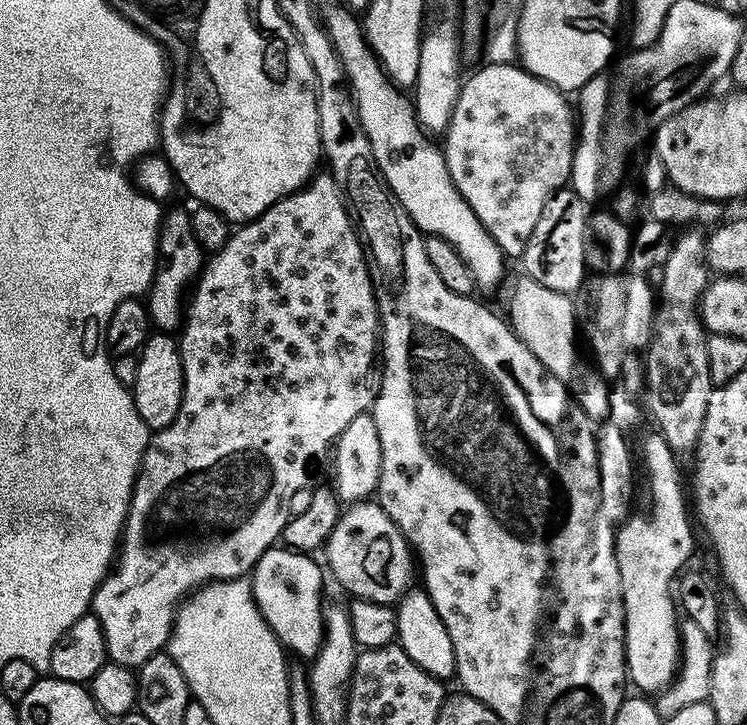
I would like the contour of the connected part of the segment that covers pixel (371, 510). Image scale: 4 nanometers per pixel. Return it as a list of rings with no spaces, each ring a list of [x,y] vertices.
[[[374,500],[355,501],[341,511],[322,554],[335,580],[357,599],[392,604],[413,583],[414,554],[408,541]]]

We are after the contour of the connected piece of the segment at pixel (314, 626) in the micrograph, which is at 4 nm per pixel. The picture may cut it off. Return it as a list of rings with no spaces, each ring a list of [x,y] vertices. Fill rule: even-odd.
[[[287,546],[267,548],[250,573],[252,593],[258,610],[281,644],[296,658],[315,658],[324,640],[324,609],[320,595],[324,592],[324,576],[313,557]]]

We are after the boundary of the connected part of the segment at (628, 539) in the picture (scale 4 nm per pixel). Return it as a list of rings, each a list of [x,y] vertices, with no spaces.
[[[658,430],[651,431],[641,438],[640,448],[638,444],[638,460],[642,465],[643,479],[644,476],[648,479],[648,500],[652,505],[649,506],[648,512],[642,513],[641,516],[639,514],[629,516],[614,532],[618,574],[624,595],[626,676],[631,683],[633,680],[640,687],[637,689],[644,694],[656,694],[667,688],[676,679],[680,666],[680,629],[678,604],[674,599],[674,577],[685,567],[684,559],[692,552],[693,524],[690,519],[690,504],[686,499],[686,484],[685,481],[684,484],[680,481],[680,468],[676,465],[677,453],[673,452],[662,433]]]

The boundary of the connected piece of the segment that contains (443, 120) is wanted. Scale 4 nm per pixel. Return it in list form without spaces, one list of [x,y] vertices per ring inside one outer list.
[[[436,20],[427,25],[420,37],[420,57],[418,58],[418,78],[414,85],[414,107],[420,127],[429,134],[443,134],[448,131],[448,123],[458,102],[462,75],[462,45],[457,21]]]

